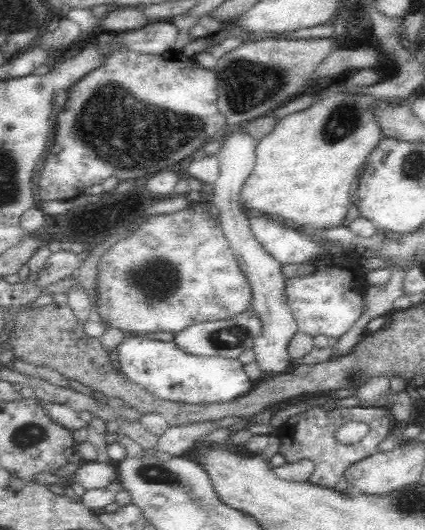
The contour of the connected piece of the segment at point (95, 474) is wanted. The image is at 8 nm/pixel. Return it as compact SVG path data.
M86 461L70 476L70 481L81 484L86 490L106 488L109 483L118 481L118 470L111 462Z

